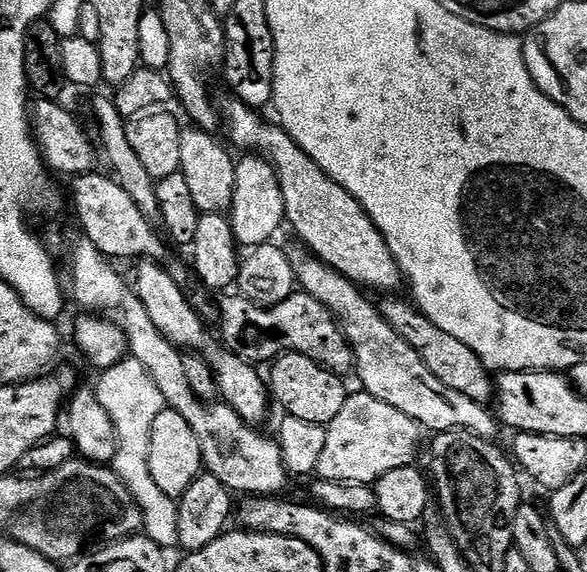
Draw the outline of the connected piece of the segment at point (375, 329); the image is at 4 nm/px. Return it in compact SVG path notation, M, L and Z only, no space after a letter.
M297 241L294 244L288 248L288 253L298 288L315 297L315 301L322 303L341 324L342 333L353 347L355 376L365 386L362 387L364 394L379 397L379 401L387 401L387 405L399 409L399 413L407 413L407 417L414 419L426 432L469 431L490 441L498 438L499 420L488 406L471 401L471 397L463 397L463 393L455 393L455 389L447 389L447 385L423 365L423 357L387 325L380 306L372 303L358 284L332 271L304 243Z

